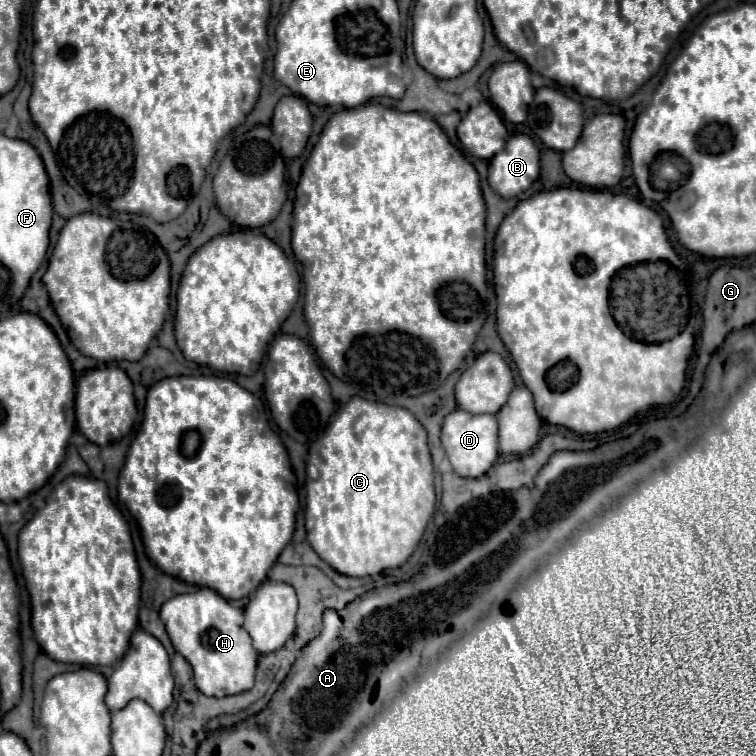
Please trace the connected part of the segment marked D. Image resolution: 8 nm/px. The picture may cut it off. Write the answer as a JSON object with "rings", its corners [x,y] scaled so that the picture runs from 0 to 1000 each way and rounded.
{"rings":[[[604,540],[586,558],[583,587],[599,622],[607,630],[615,630],[615,632],[639,630],[649,619],[649,614],[657,608],[657,556],[652,548],[628,550]]]}

